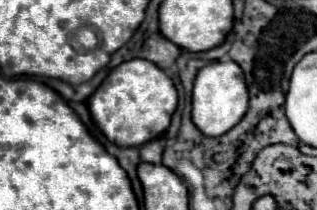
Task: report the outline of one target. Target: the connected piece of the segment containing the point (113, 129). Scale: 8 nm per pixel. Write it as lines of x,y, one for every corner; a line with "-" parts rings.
129,60
111,70
111,74
103,80
103,84
95,90
95,94
89,98
89,110
95,120
95,124
103,130
103,134
117,146
141,146
149,140
159,138
171,124
171,116
177,110
177,90
173,86
173,80
157,68
149,60

